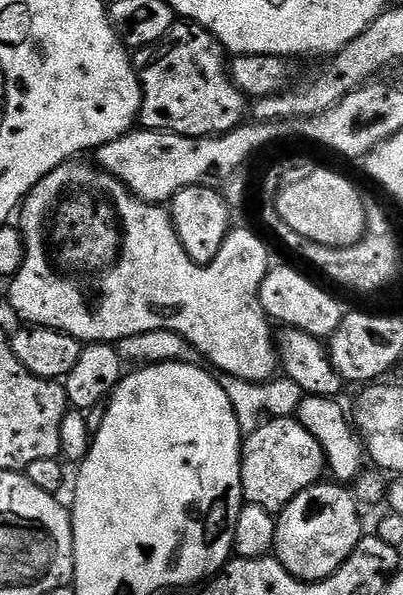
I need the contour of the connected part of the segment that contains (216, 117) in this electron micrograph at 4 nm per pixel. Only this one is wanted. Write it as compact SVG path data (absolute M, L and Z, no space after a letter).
M182 20L153 45L132 54L133 69L141 84L141 112L139 125L142 130L159 133L178 133L184 137L215 137L229 133L247 117L247 98L235 87L227 68L227 50L201 25Z

